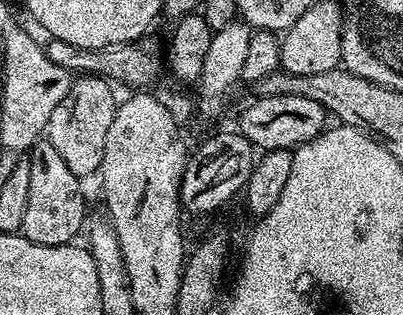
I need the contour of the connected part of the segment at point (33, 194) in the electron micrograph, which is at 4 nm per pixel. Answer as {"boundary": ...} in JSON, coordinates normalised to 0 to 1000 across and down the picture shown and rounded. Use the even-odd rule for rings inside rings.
{"boundary":[[[97,444],[69,479],[74,543],[69,559],[69,660],[60,670],[52,740],[79,775],[112,781],[171,781],[216,714],[213,616],[203,606],[206,568],[191,565],[159,521],[149,483],[129,470],[122,444]],[[206,714],[206,717],[203,717]]]}

